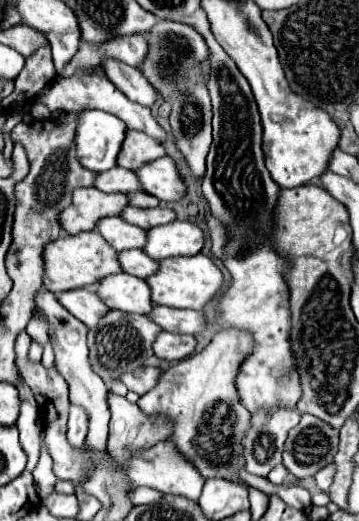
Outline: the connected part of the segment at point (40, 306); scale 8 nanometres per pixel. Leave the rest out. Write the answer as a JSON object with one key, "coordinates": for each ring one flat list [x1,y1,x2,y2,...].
{"coordinates":[[39,292,35,298,35,312,45,316,49,320,49,332,57,336,53,342,55,350,55,366,65,376,69,384,69,400,75,406,81,406,89,414,89,434,87,434,87,446,93,452,103,452,107,444,107,426,109,426,109,406,107,406,107,386,105,382,91,370,89,354,87,354,87,326,77,320,73,314,69,314,61,302,57,302,57,296,53,292]]}

